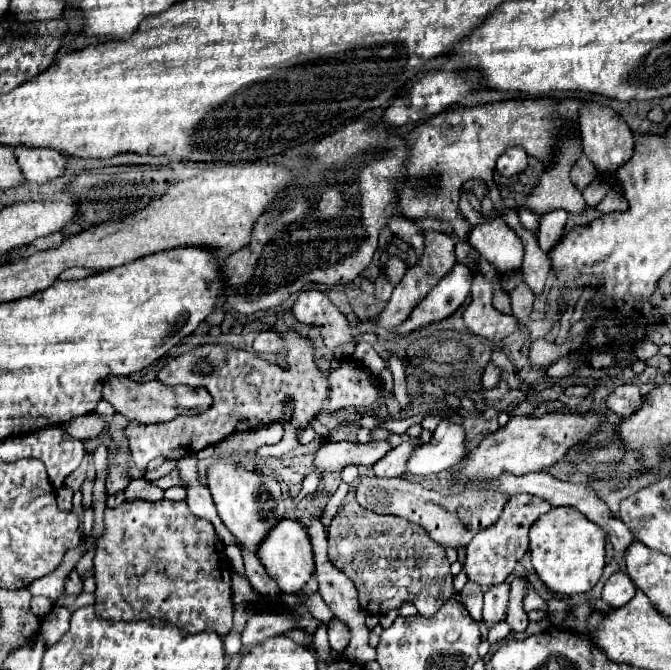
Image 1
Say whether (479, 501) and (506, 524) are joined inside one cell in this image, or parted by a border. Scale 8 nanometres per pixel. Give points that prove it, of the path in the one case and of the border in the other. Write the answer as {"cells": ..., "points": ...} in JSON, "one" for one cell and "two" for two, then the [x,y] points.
{"cells":"two","points":[[465,547],[468,546],[472,538],[481,529],[496,523],[509,497]]}

